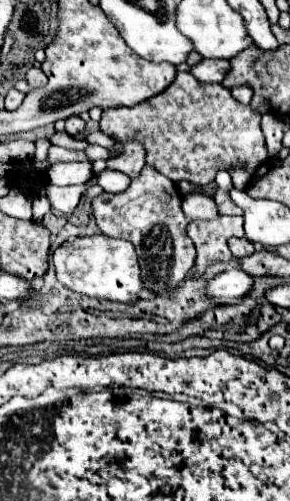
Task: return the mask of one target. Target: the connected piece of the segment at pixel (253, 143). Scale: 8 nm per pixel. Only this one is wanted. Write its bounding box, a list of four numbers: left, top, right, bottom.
[101,71,267,185]

